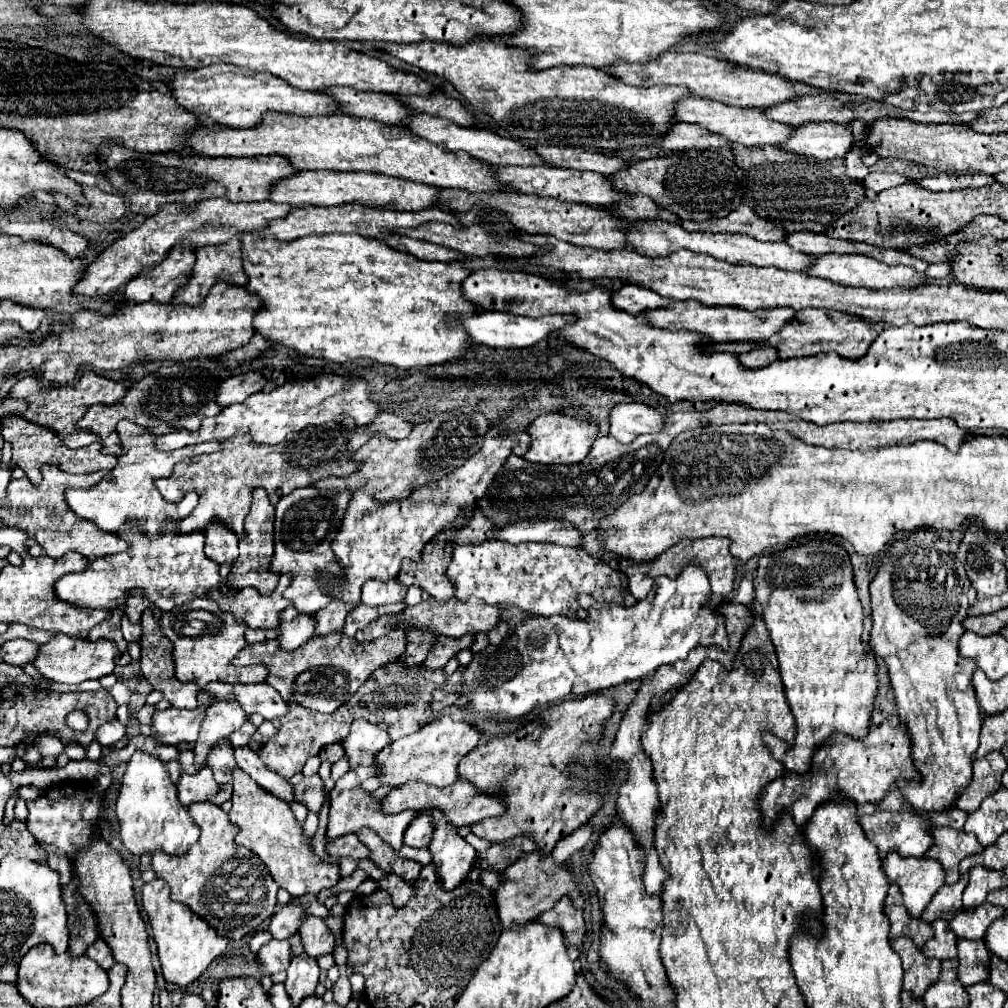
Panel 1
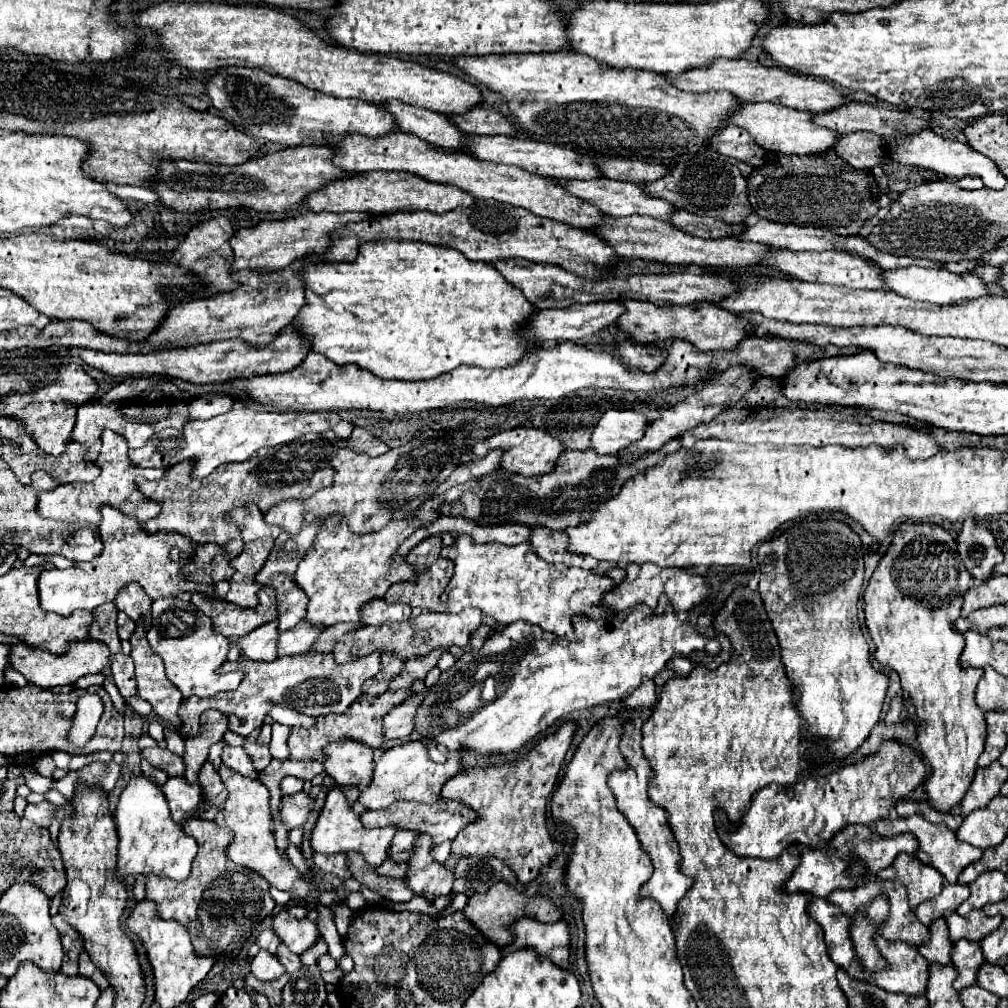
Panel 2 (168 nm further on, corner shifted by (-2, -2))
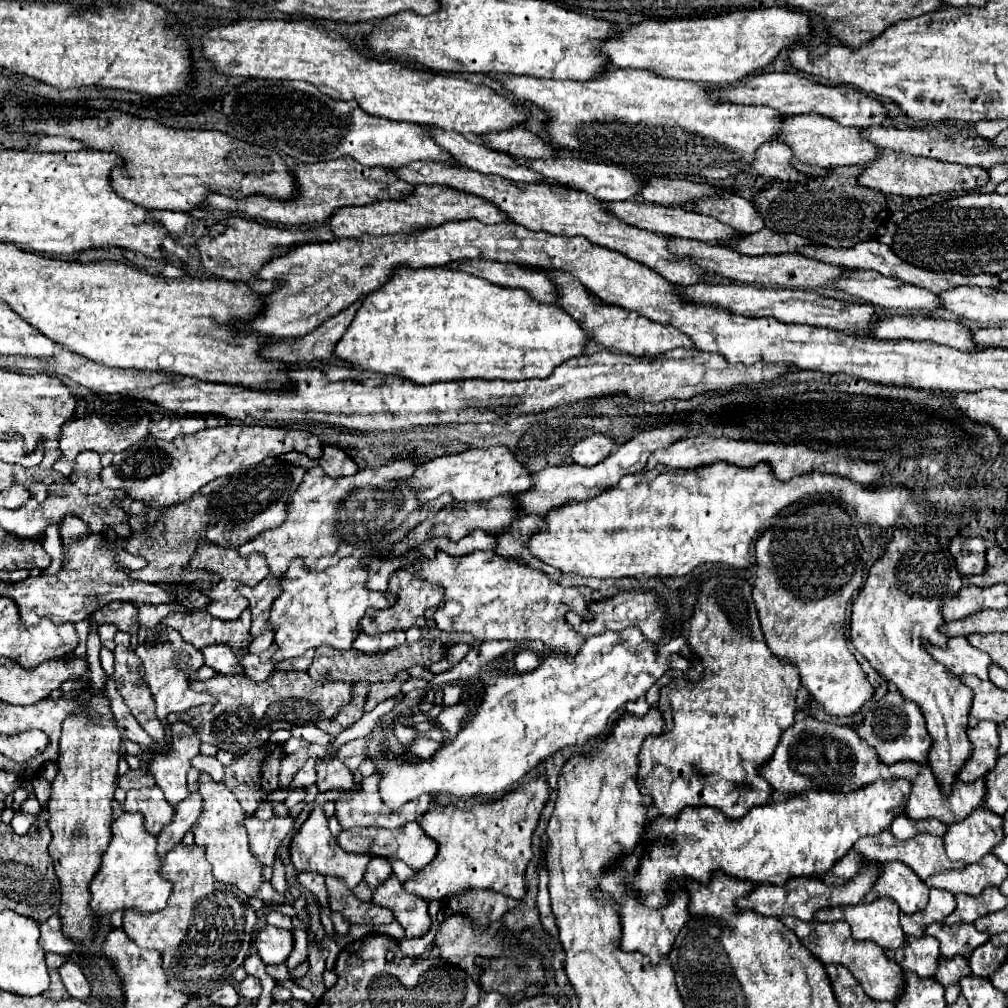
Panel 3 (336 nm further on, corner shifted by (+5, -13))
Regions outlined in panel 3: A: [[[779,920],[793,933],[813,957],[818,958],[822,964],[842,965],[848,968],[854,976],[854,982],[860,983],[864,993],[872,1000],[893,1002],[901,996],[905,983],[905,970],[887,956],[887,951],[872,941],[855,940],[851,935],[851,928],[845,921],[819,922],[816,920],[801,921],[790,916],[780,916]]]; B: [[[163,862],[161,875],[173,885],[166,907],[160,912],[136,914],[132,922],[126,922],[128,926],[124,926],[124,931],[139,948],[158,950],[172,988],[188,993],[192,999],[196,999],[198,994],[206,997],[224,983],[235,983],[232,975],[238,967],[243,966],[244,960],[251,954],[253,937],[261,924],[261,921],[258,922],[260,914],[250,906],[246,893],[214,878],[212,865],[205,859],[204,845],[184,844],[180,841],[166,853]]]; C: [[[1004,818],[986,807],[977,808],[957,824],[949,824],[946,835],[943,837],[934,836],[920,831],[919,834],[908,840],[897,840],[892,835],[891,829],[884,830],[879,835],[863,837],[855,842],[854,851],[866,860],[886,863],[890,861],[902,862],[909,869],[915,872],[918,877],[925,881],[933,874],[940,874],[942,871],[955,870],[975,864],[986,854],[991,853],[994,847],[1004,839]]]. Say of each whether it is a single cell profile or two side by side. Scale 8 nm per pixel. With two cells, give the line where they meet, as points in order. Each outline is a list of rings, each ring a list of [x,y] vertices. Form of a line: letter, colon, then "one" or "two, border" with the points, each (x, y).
A: one
B: one
C: two, border (943, 837), (945, 854), (952, 861), (962, 860), (967, 864)

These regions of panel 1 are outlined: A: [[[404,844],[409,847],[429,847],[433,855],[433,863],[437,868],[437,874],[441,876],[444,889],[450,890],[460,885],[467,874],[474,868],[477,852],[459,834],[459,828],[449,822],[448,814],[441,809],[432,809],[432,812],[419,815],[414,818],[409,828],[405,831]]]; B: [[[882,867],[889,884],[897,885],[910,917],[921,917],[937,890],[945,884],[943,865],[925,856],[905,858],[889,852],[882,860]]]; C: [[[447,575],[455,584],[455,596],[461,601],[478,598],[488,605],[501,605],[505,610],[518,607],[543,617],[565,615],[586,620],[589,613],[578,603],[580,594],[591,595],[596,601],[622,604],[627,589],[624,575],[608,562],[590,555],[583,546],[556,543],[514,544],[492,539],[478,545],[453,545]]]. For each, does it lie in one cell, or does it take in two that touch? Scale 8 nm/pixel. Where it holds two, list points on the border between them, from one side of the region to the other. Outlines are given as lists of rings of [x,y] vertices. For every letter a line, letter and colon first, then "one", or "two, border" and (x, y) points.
A: two, border (431, 812), (430, 814), (435, 822), (435, 830), (428, 846)
B: one
C: one

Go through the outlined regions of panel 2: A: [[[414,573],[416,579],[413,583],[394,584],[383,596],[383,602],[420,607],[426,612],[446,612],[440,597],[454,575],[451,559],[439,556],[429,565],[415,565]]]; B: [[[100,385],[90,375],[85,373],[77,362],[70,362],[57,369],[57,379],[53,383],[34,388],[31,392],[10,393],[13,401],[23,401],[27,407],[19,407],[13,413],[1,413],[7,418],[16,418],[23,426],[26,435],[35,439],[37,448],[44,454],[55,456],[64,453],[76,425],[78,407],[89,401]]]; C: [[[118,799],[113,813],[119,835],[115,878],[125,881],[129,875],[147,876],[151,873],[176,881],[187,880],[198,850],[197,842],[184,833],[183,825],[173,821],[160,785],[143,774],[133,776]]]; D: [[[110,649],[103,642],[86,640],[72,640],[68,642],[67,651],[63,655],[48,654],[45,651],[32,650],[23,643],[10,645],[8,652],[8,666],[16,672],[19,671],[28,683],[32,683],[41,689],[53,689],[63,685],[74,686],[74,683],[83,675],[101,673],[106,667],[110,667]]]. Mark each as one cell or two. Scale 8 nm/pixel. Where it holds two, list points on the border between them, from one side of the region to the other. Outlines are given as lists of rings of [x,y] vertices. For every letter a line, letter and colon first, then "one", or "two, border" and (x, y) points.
A: one
B: one
C: one
D: one

